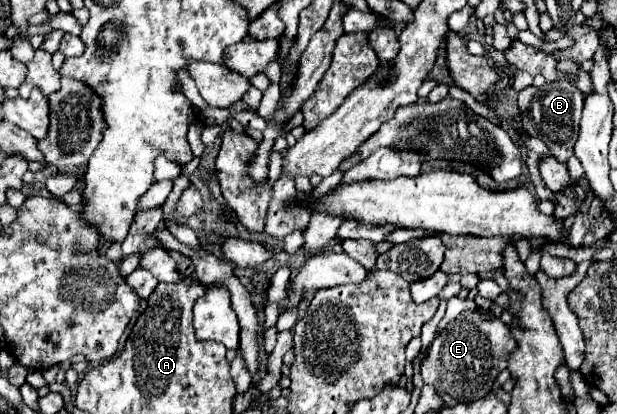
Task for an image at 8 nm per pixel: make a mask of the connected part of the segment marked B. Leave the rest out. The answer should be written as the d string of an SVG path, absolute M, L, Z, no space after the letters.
M568 80L548 82L542 88L528 86L518 92L518 110L522 118L522 128L530 136L540 138L558 162L566 162L574 154L576 136L580 132L582 104L584 104L584 94L576 86L568 84Z

